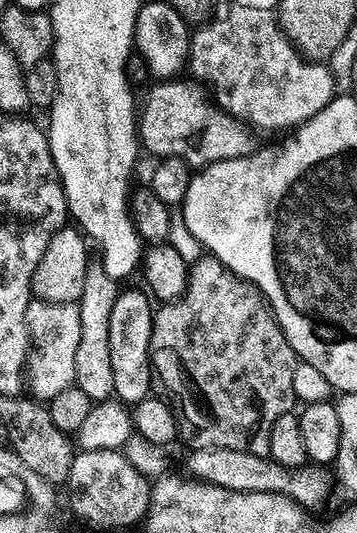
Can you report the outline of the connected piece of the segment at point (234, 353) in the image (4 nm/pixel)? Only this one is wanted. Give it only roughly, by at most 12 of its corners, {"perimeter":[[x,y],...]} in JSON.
{"perimeter":[[218,257],[154,312],[193,449],[248,450],[297,401],[261,294]]}

